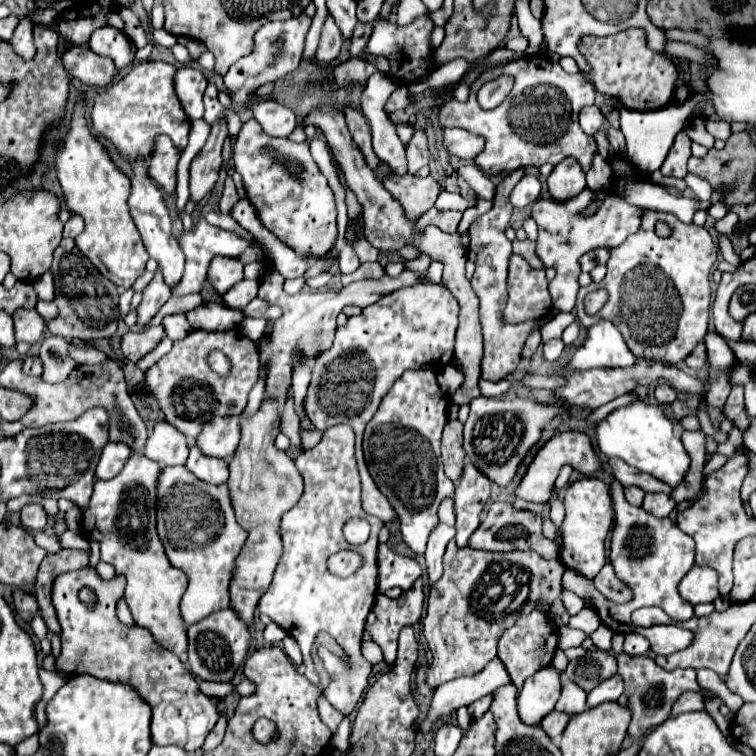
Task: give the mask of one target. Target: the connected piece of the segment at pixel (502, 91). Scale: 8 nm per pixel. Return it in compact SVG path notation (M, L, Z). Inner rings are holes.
M500 75L492 81L488 81L480 91L478 91L478 103L484 109L494 109L498 107L504 99L506 93L514 87L514 77L512 75Z

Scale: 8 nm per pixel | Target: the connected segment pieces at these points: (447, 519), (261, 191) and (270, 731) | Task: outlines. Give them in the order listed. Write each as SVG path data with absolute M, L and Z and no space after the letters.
M444 499L444 501L440 503L438 517L440 517L440 521L442 521L442 523L454 525L454 501L452 501L452 499Z
M248 119L234 143L234 167L244 179L248 201L266 229L280 237L302 259L318 259L336 245L336 205L326 177L314 163L308 143L270 137L256 119Z
M258 719L252 727L252 737L258 741L258 743L272 743L278 735L278 727L270 721L270 719Z

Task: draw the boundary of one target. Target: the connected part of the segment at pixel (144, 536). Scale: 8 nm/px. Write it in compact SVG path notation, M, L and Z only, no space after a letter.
M134 453L116 477L108 481L98 479L82 527L88 539L100 543L100 559L114 565L116 573L126 575L126 603L134 621L146 627L158 643L166 645L166 649L174 651L186 663L188 627L180 615L180 601L188 589L188 575L170 565L156 533L154 483L158 471L158 463L144 453Z

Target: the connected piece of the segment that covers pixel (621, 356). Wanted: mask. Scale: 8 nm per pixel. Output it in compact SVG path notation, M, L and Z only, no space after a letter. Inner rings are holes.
M602 321L588 329L588 339L574 353L570 363L556 371L556 375L586 371L586 369L616 369L616 367L632 367L636 357L626 347L620 331L610 323Z

